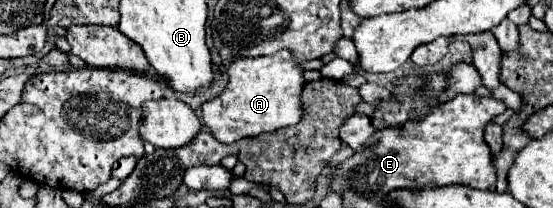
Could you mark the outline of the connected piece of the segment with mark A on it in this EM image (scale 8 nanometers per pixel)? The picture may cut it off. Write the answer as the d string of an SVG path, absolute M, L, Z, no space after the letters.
M282 50L274 56L240 58L228 68L230 84L214 100L202 104L202 120L218 142L232 144L244 136L258 136L262 132L276 132L280 128L294 126L300 122L304 70L290 50Z

